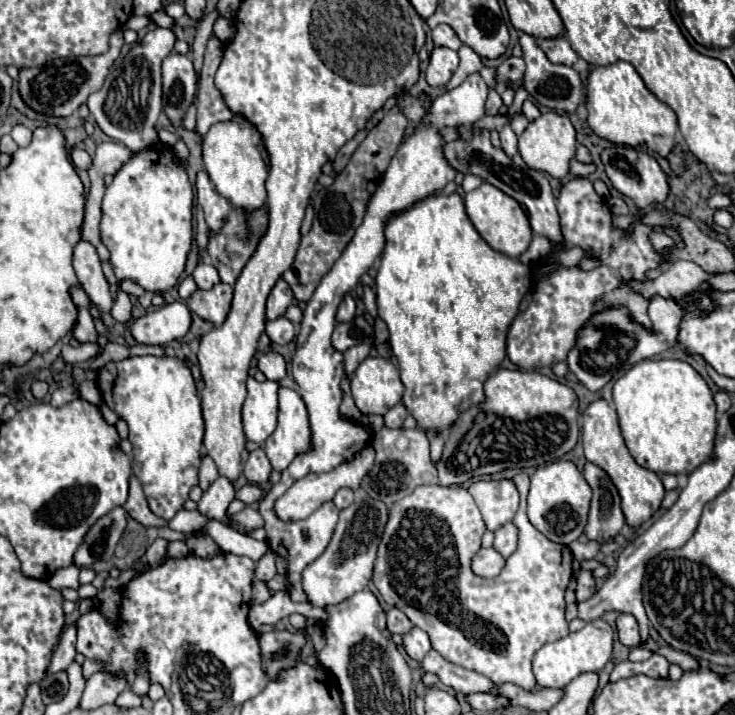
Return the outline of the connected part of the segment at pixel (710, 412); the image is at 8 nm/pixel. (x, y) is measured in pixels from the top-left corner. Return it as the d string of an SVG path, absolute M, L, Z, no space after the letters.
M679 359L639 361L615 381L613 401L625 445L641 467L681 475L711 459L717 429L715 401L705 379L689 363Z

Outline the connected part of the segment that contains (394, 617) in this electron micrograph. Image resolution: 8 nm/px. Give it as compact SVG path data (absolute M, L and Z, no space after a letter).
M393 607L393 609L387 613L387 627L389 627L391 633L405 635L405 633L411 631L413 623L409 621L409 617L407 617L401 609L395 609L395 607Z

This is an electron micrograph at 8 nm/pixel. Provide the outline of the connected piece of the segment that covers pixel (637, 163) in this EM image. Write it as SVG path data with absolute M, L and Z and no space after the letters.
M609 145L601 153L601 163L605 167L605 173L613 187L623 193L625 197L631 197L639 209L659 205L669 195L669 183L665 171L659 167L655 157L651 157L645 149L639 147L627 147L627 145Z

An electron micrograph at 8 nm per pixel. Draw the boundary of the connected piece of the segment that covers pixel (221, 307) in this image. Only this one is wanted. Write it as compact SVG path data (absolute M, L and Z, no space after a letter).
M219 283L209 291L197 289L187 301L187 307L201 319L211 321L213 325L221 325L225 321L225 315L229 313L231 299L233 299L233 287Z

